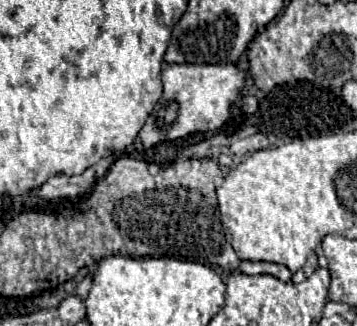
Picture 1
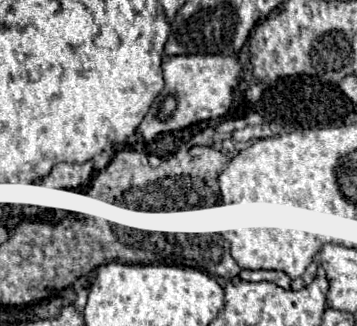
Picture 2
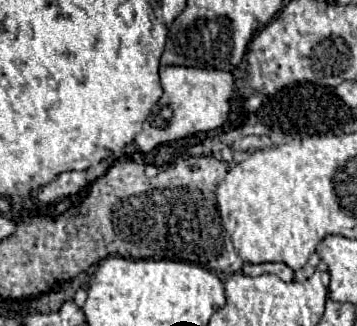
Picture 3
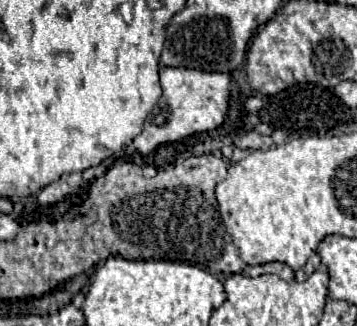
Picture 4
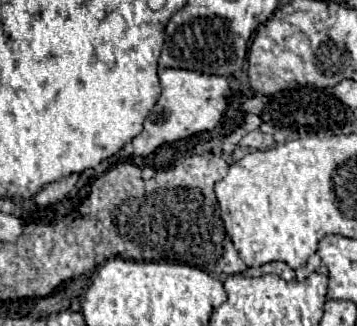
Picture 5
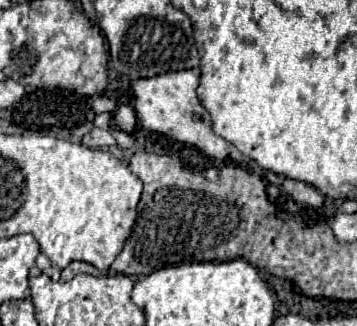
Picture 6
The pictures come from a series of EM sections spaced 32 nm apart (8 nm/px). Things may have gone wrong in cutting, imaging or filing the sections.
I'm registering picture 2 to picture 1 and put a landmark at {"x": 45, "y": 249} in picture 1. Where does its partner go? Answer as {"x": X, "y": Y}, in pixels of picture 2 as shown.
{"x": 44, "y": 257}

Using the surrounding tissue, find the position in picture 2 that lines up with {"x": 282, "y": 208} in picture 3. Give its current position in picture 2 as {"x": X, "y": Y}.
{"x": 284, "y": 197}

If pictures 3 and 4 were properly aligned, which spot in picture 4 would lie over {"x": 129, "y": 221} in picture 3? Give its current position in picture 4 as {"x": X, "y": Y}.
{"x": 129, "y": 221}

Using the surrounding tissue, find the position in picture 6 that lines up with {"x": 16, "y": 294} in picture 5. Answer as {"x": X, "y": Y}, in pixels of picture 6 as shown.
{"x": 340, "y": 294}

